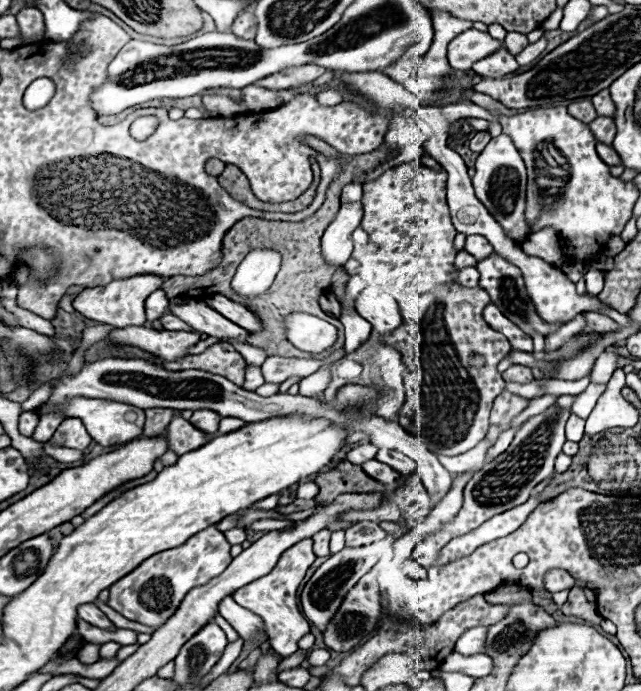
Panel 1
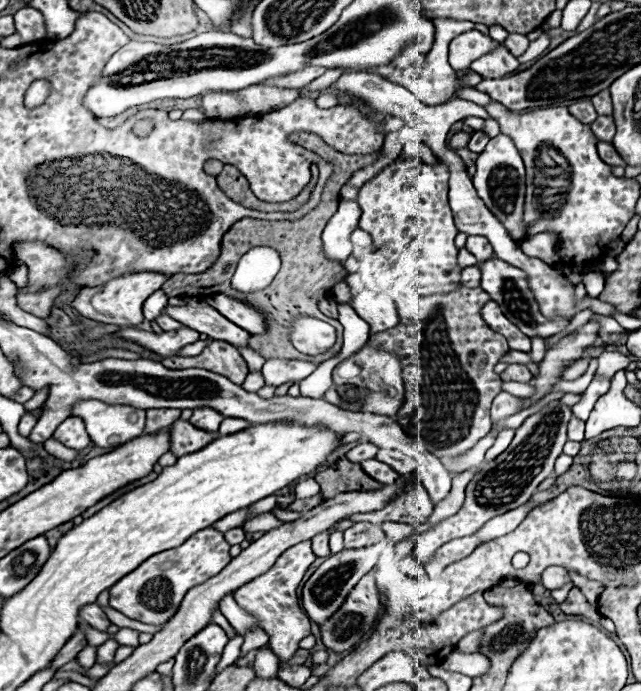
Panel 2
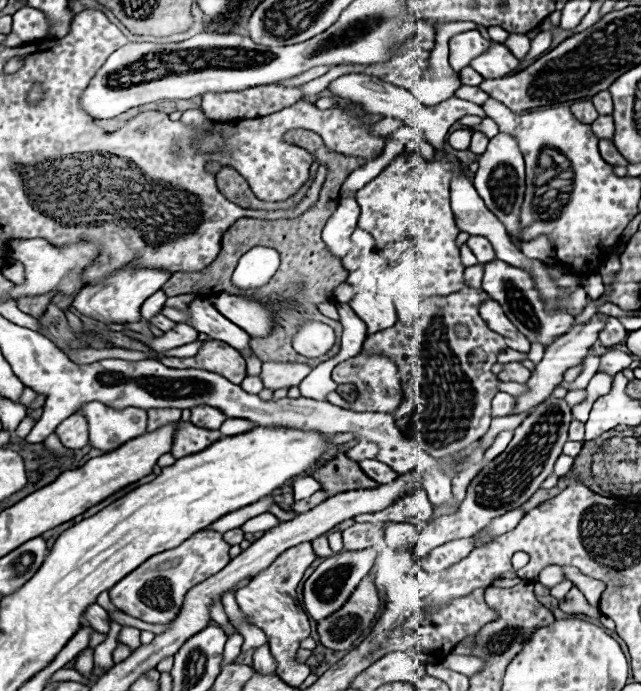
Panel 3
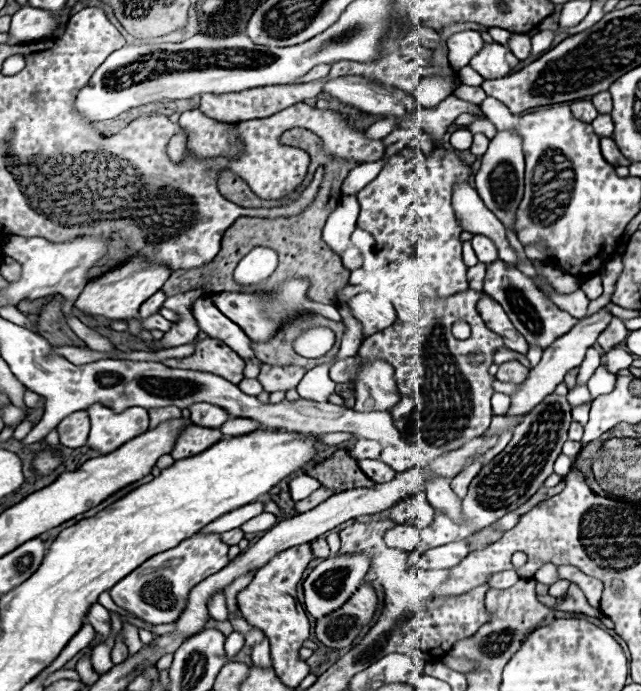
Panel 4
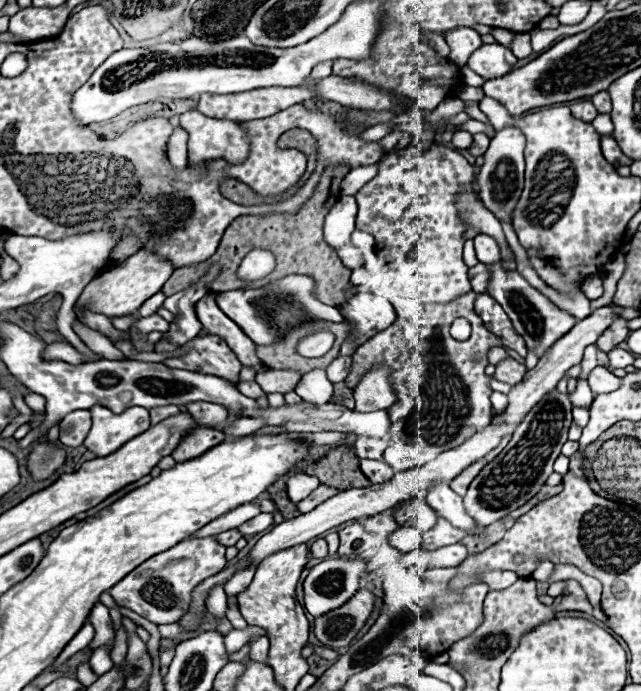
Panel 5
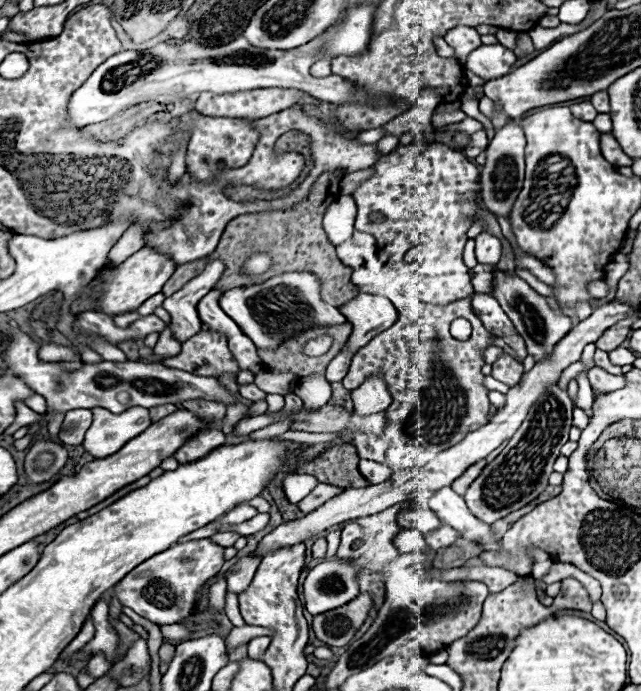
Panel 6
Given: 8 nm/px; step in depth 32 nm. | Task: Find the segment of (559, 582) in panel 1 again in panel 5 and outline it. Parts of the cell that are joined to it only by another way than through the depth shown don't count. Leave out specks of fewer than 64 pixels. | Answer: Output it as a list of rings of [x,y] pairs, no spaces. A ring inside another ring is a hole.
[[[542,560],[542,562],[538,562],[532,578],[538,580],[538,582],[546,582],[546,578],[548,578],[550,572],[552,572],[552,568],[554,568],[554,564],[550,564],[550,560]]]

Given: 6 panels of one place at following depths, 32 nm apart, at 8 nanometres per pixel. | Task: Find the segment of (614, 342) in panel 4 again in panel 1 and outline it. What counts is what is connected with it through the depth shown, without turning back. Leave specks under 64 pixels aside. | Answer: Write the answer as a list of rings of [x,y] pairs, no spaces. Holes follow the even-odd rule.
[[[588,312],[586,324],[590,324],[598,334],[610,332],[610,328],[618,328],[618,324],[616,324],[612,318],[608,318],[608,316],[604,316],[604,314],[598,314],[598,312]]]

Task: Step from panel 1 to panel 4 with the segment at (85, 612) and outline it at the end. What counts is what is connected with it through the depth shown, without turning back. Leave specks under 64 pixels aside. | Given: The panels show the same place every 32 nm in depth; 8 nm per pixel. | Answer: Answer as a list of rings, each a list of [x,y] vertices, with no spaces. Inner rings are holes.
[[[94,604],[94,606],[88,610],[88,614],[86,614],[86,622],[94,626],[96,636],[98,636],[98,644],[106,642],[106,638],[108,638],[110,632],[112,632],[112,626],[110,626],[110,612],[106,610],[104,606]]]

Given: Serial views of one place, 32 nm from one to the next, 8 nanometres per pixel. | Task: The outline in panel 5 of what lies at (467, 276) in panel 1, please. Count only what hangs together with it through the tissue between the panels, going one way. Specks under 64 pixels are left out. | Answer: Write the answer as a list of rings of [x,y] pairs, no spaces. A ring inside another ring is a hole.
[[[476,264],[474,268],[468,270],[468,276],[470,276],[474,292],[478,292],[478,294],[486,292],[486,280],[488,280],[488,276],[486,276],[486,264]]]

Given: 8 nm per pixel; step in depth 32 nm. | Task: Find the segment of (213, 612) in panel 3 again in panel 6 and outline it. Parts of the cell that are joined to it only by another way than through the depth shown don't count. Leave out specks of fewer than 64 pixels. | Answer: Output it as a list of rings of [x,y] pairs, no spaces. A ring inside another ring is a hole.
[[[218,580],[216,584],[210,586],[210,608],[216,612],[224,610],[224,596],[226,596],[226,580]]]

